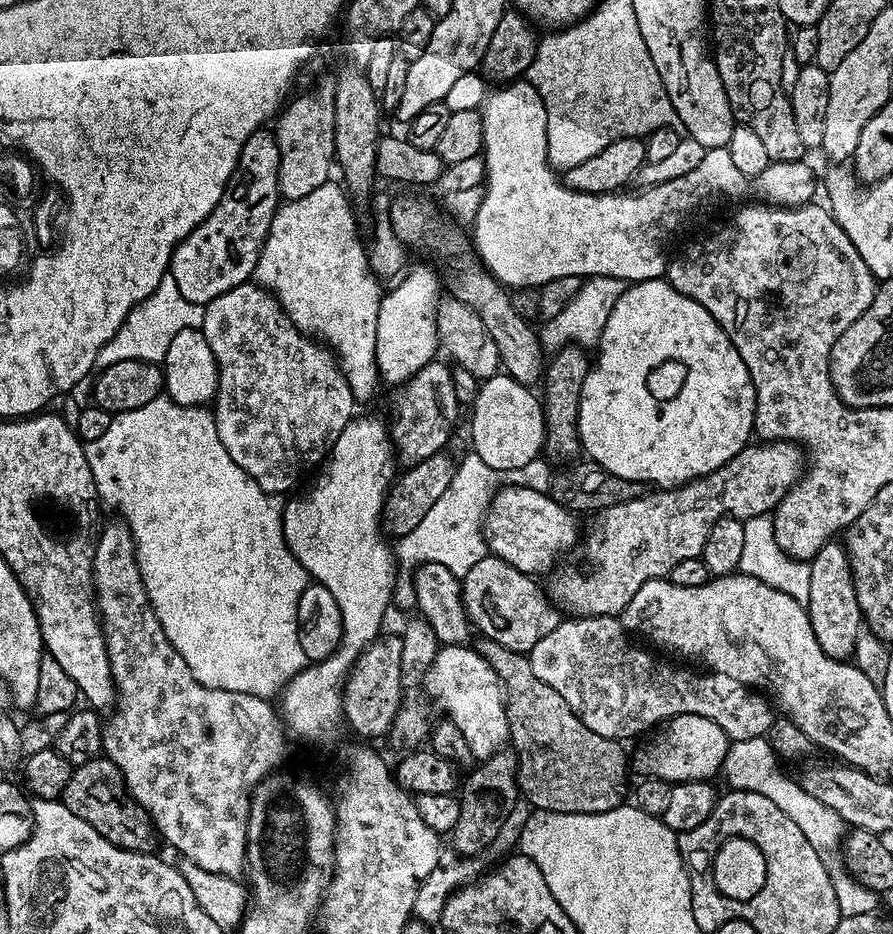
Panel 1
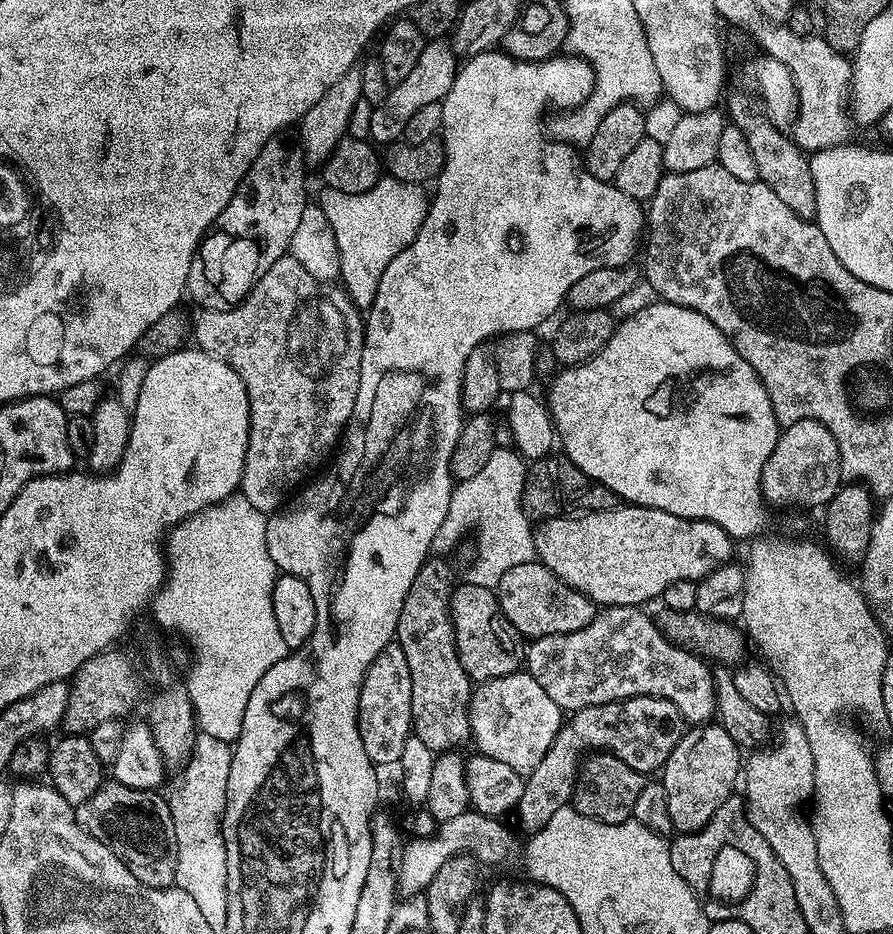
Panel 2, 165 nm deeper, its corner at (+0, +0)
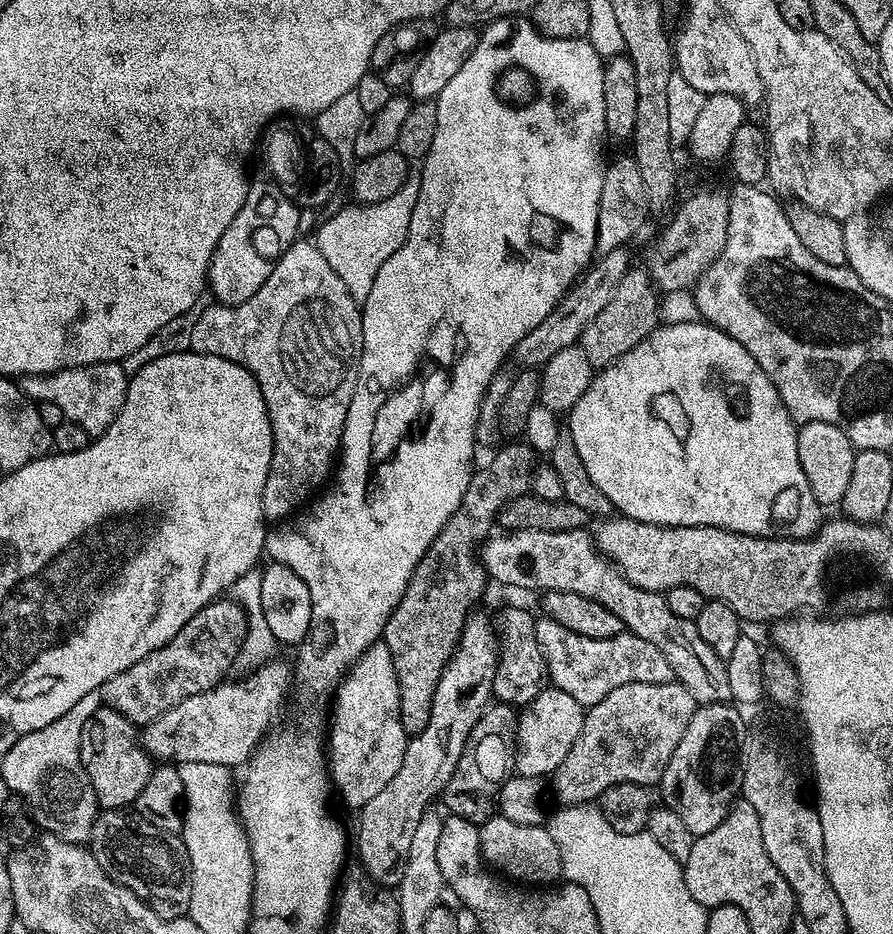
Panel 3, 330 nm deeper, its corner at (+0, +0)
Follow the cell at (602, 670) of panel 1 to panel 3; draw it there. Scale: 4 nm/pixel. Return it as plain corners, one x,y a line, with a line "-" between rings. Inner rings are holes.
547,618
537,619
538,646
548,667
549,681
555,687
566,690
570,698
591,706
602,702
610,690
626,686
630,682
673,682
670,662
646,638
638,638
625,630
614,638
586,638
566,630
558,622

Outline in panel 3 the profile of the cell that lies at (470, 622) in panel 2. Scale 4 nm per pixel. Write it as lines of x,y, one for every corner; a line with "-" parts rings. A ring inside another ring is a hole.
508,608
498,616
498,639
500,661
492,683
492,695
499,703
523,706
529,704
549,683
548,667
538,646
537,617
524,608

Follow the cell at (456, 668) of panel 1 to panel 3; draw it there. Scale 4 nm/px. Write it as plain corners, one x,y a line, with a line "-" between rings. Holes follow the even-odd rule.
545,686
529,704
523,705
514,733
514,768
521,776
551,777
562,766
570,746
574,746
582,731
585,705
580,704
566,690

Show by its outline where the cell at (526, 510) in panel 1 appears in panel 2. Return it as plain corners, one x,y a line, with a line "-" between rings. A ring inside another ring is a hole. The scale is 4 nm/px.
625,503
623,506
617,506
610,510
602,510
601,512
585,512
571,516
554,516
537,523
534,528
535,559
548,567
555,576
562,578
562,582
566,582
566,586
570,586
574,590
586,594
586,598
590,598
593,604
610,608
621,608
622,606
634,608
647,605
647,600
660,598
663,591
666,590
666,586
682,579
699,582
701,578
709,576
716,568
720,568
723,564
729,563
733,559
732,544
734,545
733,537
729,536
726,529
718,526
714,522
710,522
709,520
687,520
678,514
666,514
666,510
643,508
637,504
630,503

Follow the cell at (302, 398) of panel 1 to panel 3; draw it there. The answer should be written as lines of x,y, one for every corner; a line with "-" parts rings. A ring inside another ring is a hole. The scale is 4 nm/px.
300,238
280,255
270,278
266,278
254,298
233,305
212,302
193,322
192,330
187,333
191,351
226,358
242,366
256,379
262,390
274,434
270,474
266,476
266,486
262,492
265,521
280,522
291,517
299,509
296,507
324,479
327,481
333,475
340,439
346,426
346,414
350,410
360,373
360,310
361,305
350,298
350,290
346,290
346,286
342,286
342,278
338,278
338,274
330,270
330,262
322,258
315,243

